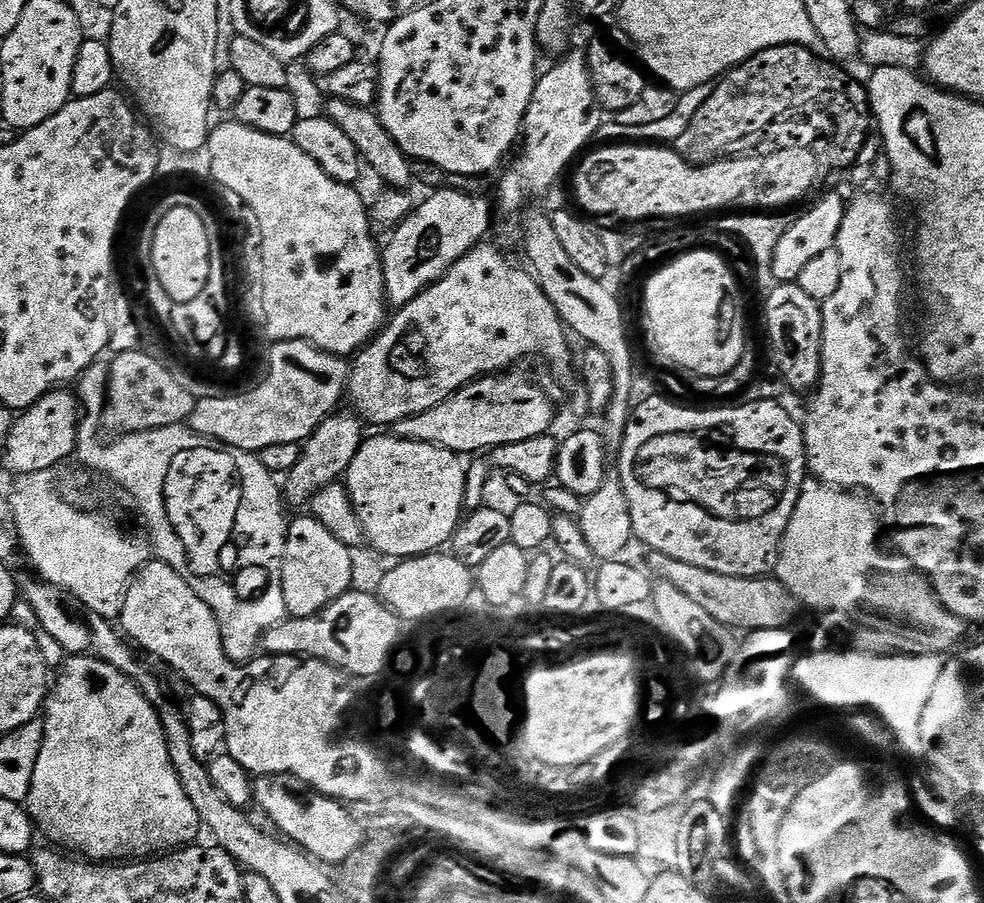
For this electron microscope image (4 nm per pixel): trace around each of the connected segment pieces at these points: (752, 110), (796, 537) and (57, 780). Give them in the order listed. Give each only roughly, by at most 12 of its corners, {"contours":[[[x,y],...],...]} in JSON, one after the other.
{"contours":[[[811,47],[737,64],[674,142],[694,168],[731,148],[811,148],[848,170],[868,89]],[[805,479],[775,579],[859,651],[951,653],[965,621],[880,549],[863,495]],[[72,656],[42,712],[33,825],[92,862],[202,825],[157,705]]]}

